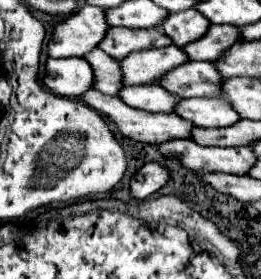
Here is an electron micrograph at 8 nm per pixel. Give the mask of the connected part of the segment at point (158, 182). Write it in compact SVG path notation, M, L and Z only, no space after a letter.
M148 162L144 164L132 178L130 182L130 192L134 198L144 200L156 190L160 190L164 184L170 180L170 170L158 162Z

